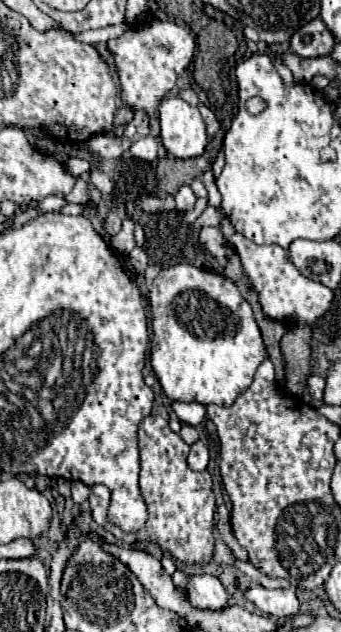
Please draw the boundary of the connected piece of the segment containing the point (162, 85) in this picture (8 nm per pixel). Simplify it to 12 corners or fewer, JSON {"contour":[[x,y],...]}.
{"contour":[[174,20],[108,40],[134,112],[158,114],[196,42]]}

